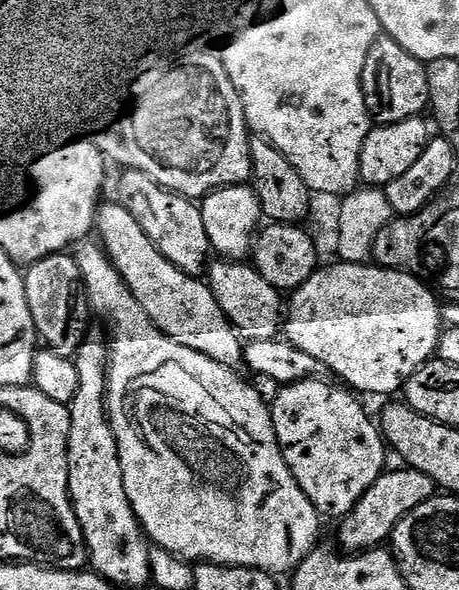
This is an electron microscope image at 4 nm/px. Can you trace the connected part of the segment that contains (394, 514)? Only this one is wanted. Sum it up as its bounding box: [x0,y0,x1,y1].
[339,467,438,555]

